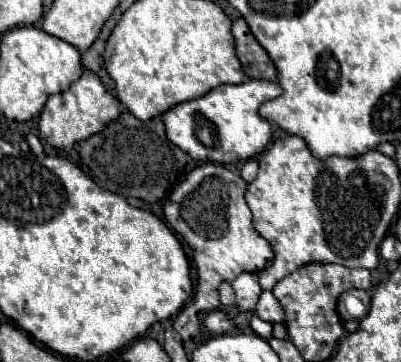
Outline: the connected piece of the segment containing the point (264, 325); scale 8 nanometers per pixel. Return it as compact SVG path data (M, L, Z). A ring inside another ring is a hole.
M253 316L251 318L251 328L253 328L253 332L255 334L259 334L261 338L269 338L271 336L271 324L269 322L263 322L263 320L259 320L257 316Z

